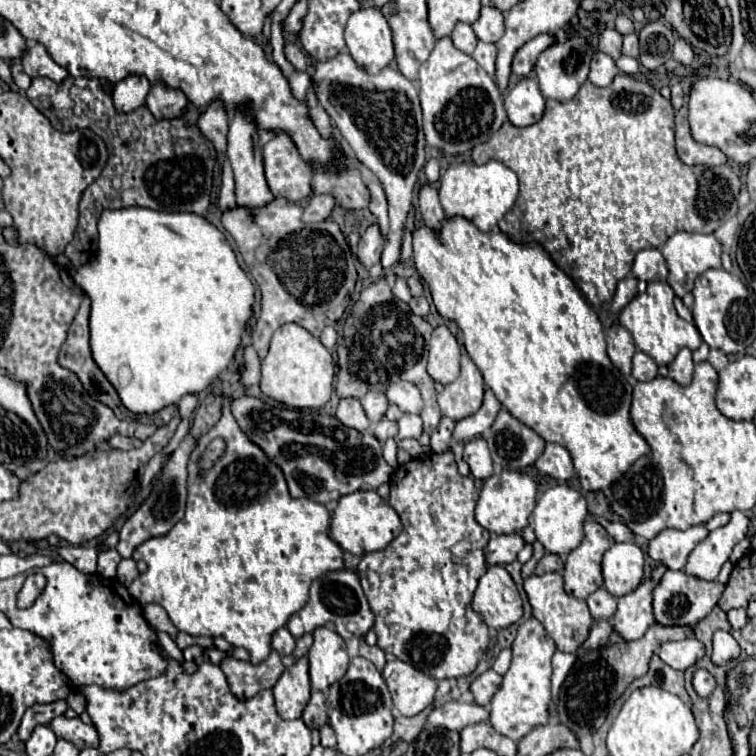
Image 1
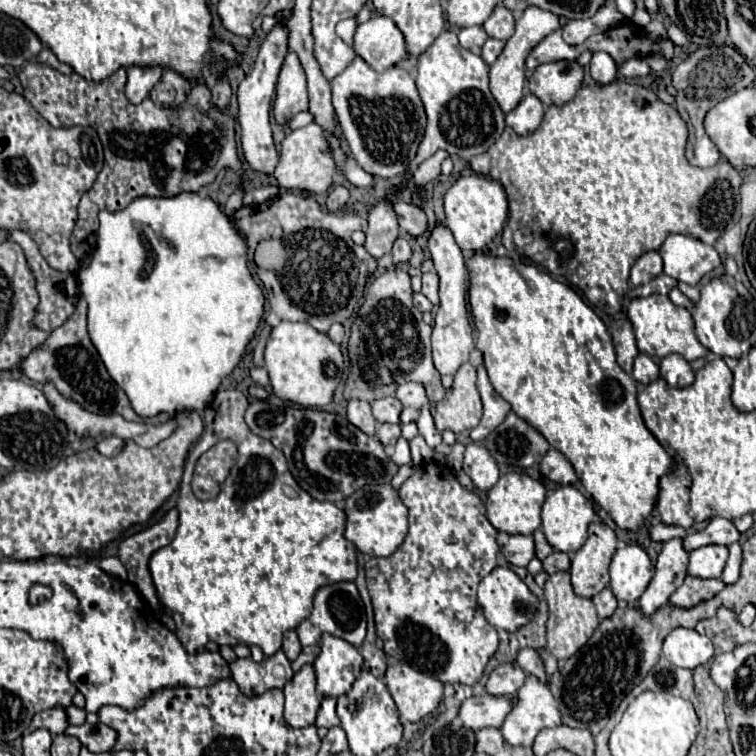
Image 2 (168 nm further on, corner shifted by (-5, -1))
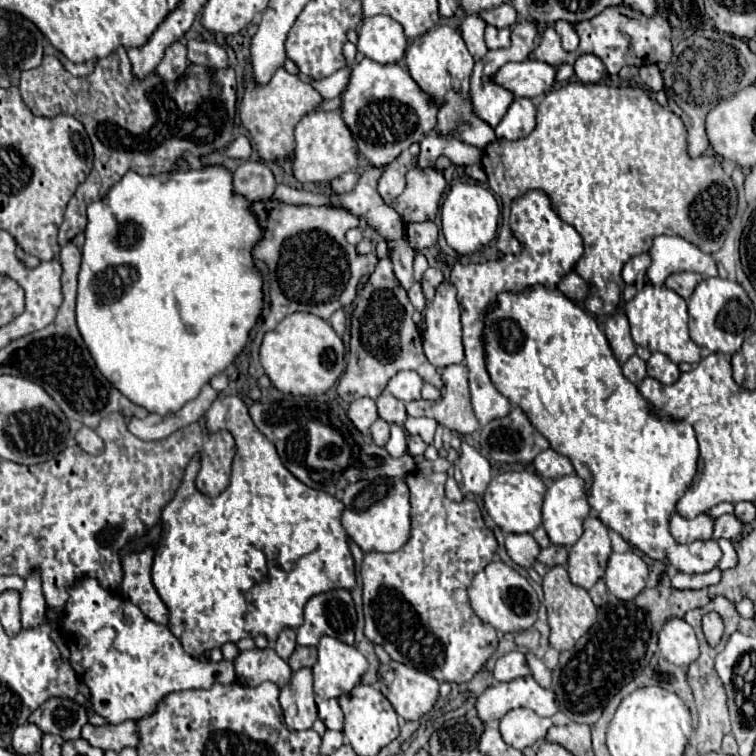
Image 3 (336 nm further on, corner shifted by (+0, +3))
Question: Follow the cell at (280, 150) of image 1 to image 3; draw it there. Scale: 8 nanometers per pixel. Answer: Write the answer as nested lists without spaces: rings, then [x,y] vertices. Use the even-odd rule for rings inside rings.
[[[341,108],[333,112],[309,112],[295,126],[295,156],[293,174],[299,182],[331,182],[333,178],[357,168],[357,144],[345,120],[341,118]]]

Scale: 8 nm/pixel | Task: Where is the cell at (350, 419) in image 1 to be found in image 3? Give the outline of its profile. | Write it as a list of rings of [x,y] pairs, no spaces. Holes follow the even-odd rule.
[[[359,398],[359,400],[355,400],[349,406],[347,414],[349,414],[351,422],[357,426],[357,430],[361,430],[361,434],[369,434],[369,426],[379,418],[375,400],[371,400],[371,398]]]

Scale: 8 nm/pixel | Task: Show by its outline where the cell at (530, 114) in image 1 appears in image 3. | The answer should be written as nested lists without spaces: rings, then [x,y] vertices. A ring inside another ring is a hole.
[[[515,98],[507,114],[495,128],[497,138],[519,140],[533,132],[535,128],[535,106],[529,98]]]

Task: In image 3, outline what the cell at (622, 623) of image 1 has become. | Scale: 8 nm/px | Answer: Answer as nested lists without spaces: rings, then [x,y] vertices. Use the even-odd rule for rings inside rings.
[[[675,512],[671,518],[671,534],[681,544],[691,544],[695,540],[711,540],[713,522],[715,518],[709,514],[699,514],[697,518],[681,518],[681,514]]]

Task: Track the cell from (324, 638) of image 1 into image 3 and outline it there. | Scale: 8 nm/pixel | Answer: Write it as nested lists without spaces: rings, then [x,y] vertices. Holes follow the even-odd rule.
[[[323,636],[319,660],[313,666],[313,690],[321,698],[339,698],[353,690],[367,670],[367,658],[355,648],[337,638]]]

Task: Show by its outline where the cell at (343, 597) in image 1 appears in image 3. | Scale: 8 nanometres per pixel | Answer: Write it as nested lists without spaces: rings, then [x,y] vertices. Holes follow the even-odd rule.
[[[329,590],[307,602],[305,622],[297,630],[297,642],[301,646],[317,646],[321,636],[331,636],[353,644],[355,624],[357,614],[351,594],[347,590]]]

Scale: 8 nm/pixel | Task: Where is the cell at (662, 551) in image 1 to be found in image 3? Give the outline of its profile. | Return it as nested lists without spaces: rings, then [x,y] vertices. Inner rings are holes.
[[[723,514],[715,520],[715,532],[713,538],[727,538],[727,540],[735,540],[737,536],[741,536],[743,530],[743,522],[735,516],[735,514]]]

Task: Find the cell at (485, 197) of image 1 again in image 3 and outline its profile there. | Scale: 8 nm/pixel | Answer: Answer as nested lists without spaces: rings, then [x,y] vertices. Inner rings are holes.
[[[457,182],[451,186],[451,190],[441,206],[441,220],[443,220],[441,230],[445,234],[447,244],[461,256],[473,254],[477,248],[489,244],[495,238],[497,220],[499,220],[499,204],[485,186]]]

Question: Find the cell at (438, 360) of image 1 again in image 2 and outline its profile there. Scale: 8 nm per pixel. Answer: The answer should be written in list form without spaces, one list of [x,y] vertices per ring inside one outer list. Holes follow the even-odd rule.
[[[436,220],[436,226],[430,230],[428,236],[428,250],[434,262],[434,268],[440,276],[440,306],[434,316],[434,330],[432,330],[432,356],[434,356],[434,366],[440,374],[450,374],[454,376],[458,368],[468,360],[470,352],[474,350],[474,340],[472,340],[472,328],[468,322],[468,312],[466,312],[466,266],[464,266],[464,256],[460,246],[456,244],[454,236],[450,234],[450,228]]]

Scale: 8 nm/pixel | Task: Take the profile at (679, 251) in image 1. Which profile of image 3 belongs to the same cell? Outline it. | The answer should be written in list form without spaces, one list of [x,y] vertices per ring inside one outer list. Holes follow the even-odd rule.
[[[657,236],[653,240],[649,256],[651,266],[647,270],[647,276],[655,286],[663,286],[665,278],[675,272],[699,272],[705,278],[717,276],[713,256],[701,252],[681,236]]]

